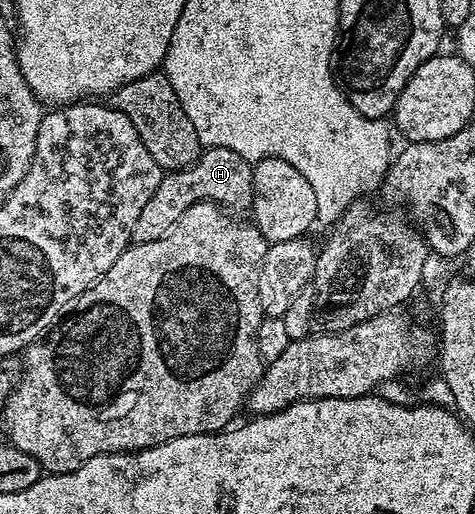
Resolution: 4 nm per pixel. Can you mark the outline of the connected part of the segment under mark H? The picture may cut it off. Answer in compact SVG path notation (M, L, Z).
M205 148L191 166L180 168L178 172L165 172L155 194L151 194L143 214L139 214L135 222L133 243L155 242L155 238L163 238L177 225L179 218L183 218L185 211L200 200L220 202L237 214L248 213L253 207L253 167L250 161L239 158L235 150Z

